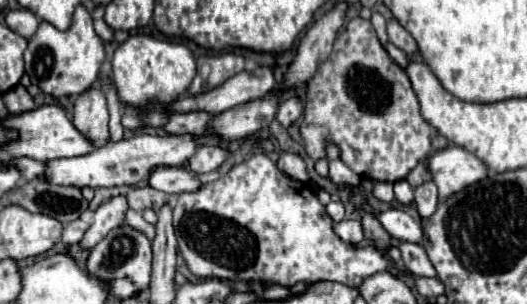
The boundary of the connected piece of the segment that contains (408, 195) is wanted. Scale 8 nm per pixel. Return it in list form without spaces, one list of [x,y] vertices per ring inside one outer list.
[[[403,179],[399,183],[393,185],[393,191],[395,191],[395,199],[403,205],[410,205],[413,202],[413,189],[411,185]]]

